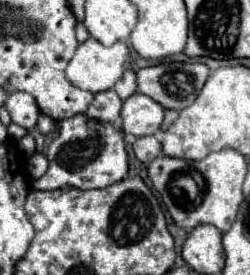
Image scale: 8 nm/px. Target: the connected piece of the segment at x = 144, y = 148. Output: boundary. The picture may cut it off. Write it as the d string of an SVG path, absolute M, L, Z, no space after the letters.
M152 135L140 137L134 143L134 153L136 153L136 159L138 161L150 163L152 159L156 159L156 157L162 155L162 143L156 137L152 137Z

